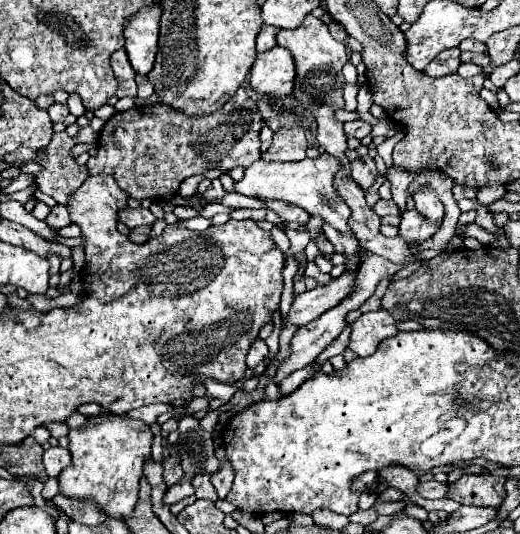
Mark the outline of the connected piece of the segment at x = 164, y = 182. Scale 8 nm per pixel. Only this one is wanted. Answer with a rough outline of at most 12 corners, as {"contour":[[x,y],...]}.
{"contour":[[247,89],[211,115],[115,113],[89,175],[171,201],[207,169],[249,167],[261,113]]}

